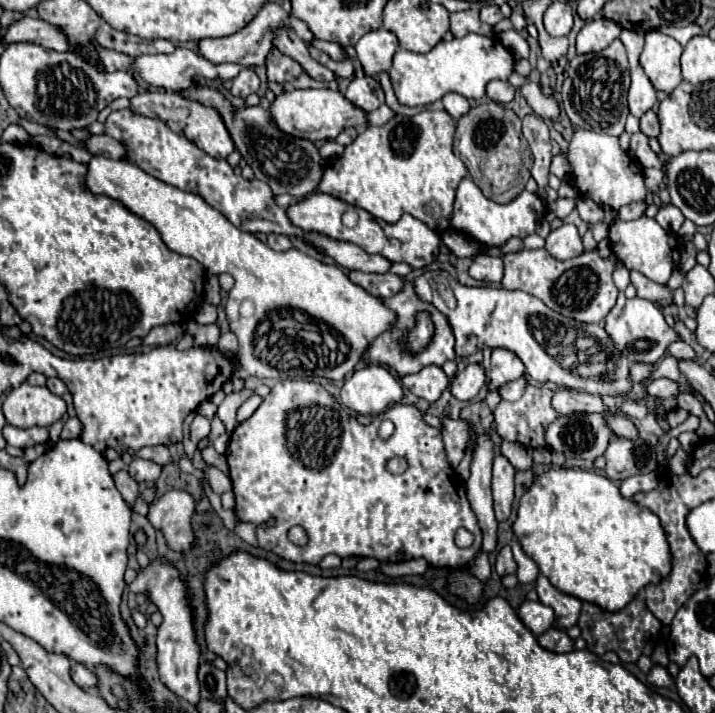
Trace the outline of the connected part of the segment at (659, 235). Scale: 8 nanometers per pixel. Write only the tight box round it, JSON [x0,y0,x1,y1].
[608,215,680,285]

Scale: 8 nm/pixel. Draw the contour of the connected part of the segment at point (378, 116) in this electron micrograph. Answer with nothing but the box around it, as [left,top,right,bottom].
[366,105,394,125]

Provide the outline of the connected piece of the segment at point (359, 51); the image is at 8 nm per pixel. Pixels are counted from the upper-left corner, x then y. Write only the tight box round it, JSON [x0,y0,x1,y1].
[356,27,398,77]

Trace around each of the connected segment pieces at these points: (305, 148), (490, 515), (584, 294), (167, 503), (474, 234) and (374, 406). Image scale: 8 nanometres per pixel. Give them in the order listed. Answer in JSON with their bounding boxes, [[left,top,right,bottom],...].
[[182,83,324,195],[466,435,498,553],[502,249,618,323],[148,489,196,551],[450,177,546,247],[340,363,402,415]]

